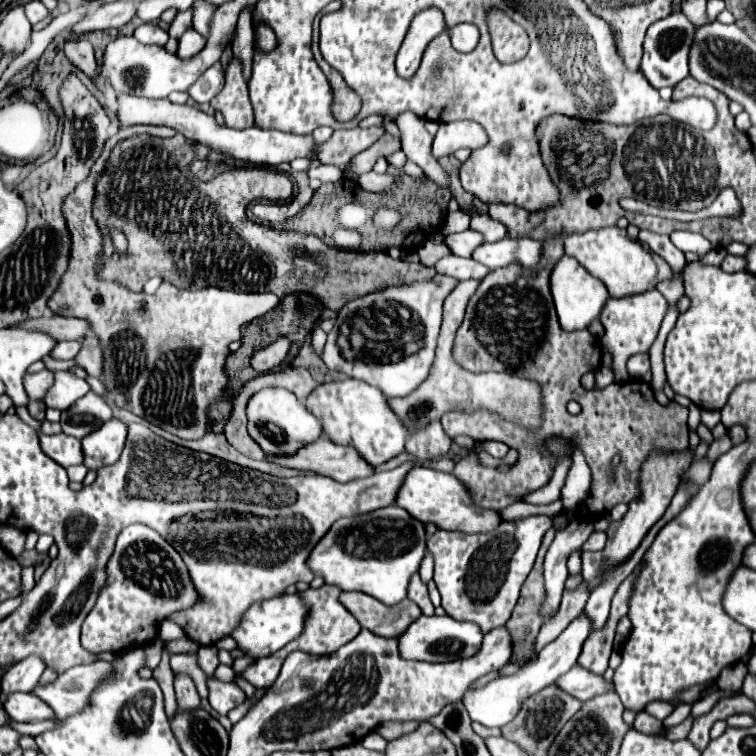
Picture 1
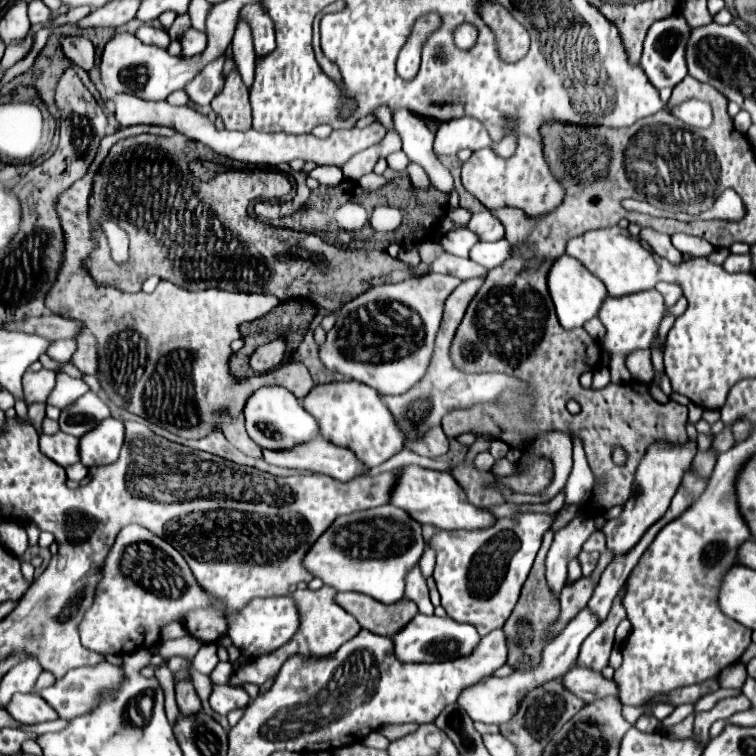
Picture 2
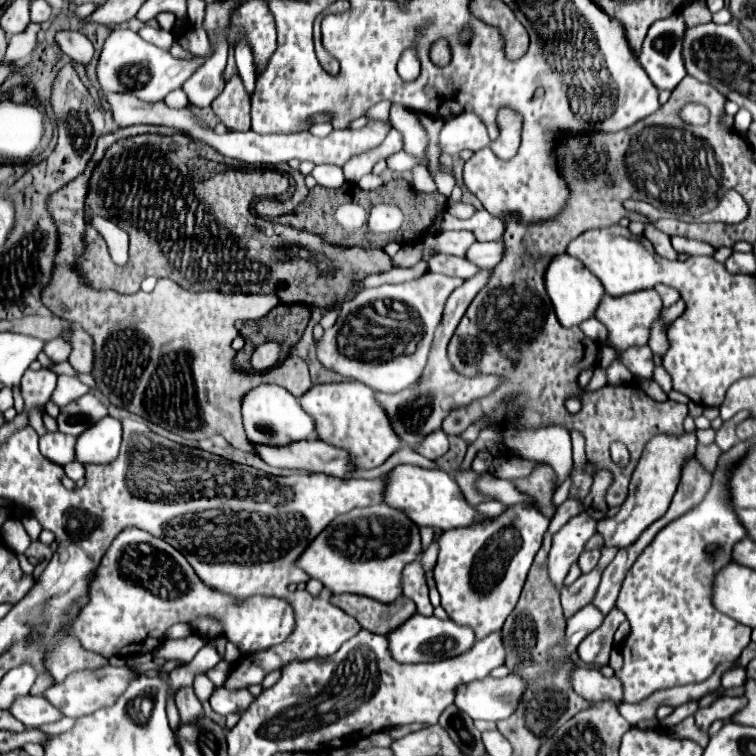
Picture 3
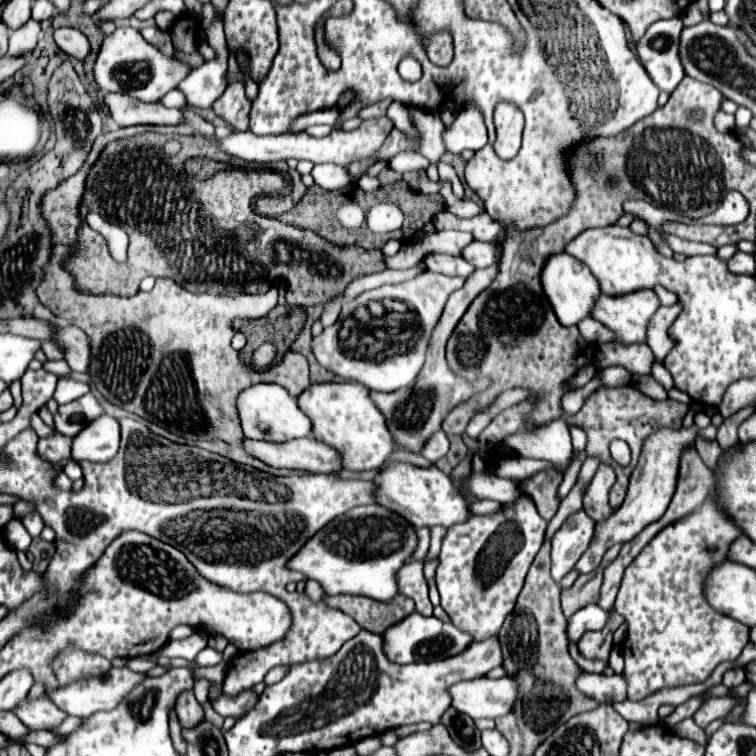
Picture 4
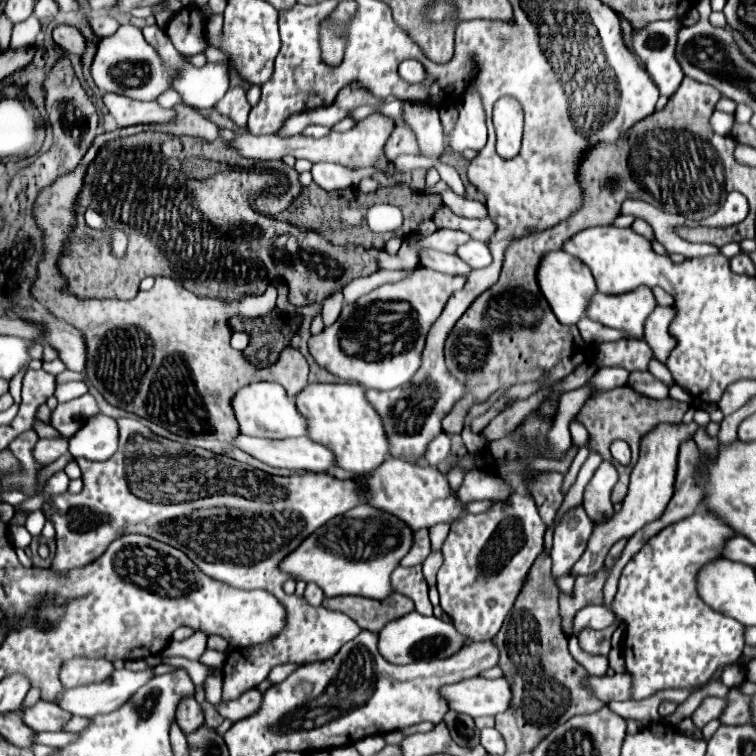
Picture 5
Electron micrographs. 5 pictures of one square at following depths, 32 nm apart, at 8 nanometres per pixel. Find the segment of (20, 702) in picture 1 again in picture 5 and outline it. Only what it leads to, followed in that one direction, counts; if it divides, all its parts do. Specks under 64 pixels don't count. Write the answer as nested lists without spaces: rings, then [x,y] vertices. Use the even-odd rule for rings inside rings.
[[[38,700],[34,706],[28,706],[24,710],[18,710],[18,716],[34,732],[42,732],[42,730],[60,732],[62,726],[70,718],[68,712],[64,712],[58,704],[48,702],[48,700]]]

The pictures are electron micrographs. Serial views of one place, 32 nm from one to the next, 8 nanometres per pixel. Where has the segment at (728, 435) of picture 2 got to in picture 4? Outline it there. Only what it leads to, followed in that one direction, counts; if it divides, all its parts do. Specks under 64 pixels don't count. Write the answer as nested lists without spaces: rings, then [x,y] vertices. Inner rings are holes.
[[[744,408],[744,410],[738,410],[734,416],[730,416],[730,418],[726,418],[726,420],[722,422],[722,426],[718,428],[716,442],[718,442],[724,450],[732,448],[732,446],[738,442],[736,428],[740,426],[740,422],[744,422],[748,416],[752,416],[752,412],[754,412],[752,408]]]

